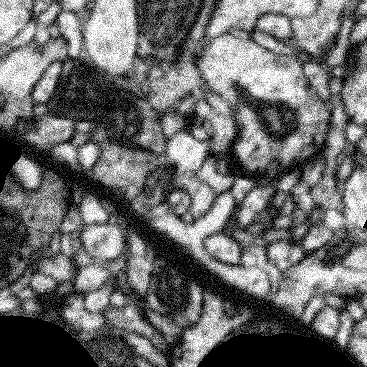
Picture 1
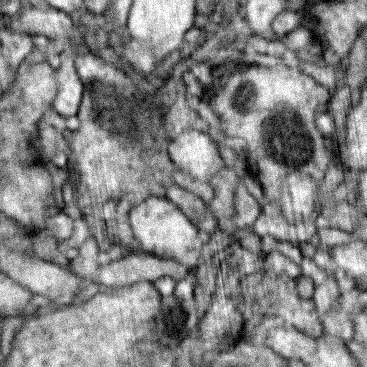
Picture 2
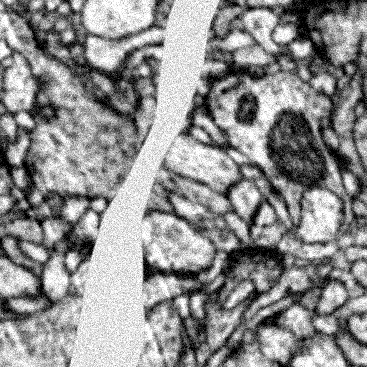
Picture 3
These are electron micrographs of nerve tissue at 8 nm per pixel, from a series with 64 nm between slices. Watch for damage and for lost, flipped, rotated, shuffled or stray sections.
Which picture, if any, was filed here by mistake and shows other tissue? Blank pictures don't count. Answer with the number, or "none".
none

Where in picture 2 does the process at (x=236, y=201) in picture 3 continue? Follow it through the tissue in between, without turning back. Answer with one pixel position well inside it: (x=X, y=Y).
(x=226, y=185)

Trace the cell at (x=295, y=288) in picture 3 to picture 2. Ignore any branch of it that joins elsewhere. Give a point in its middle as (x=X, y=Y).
(x=276, y=265)

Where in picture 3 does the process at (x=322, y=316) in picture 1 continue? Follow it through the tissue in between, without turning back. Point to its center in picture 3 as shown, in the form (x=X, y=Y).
(x=333, y=297)

